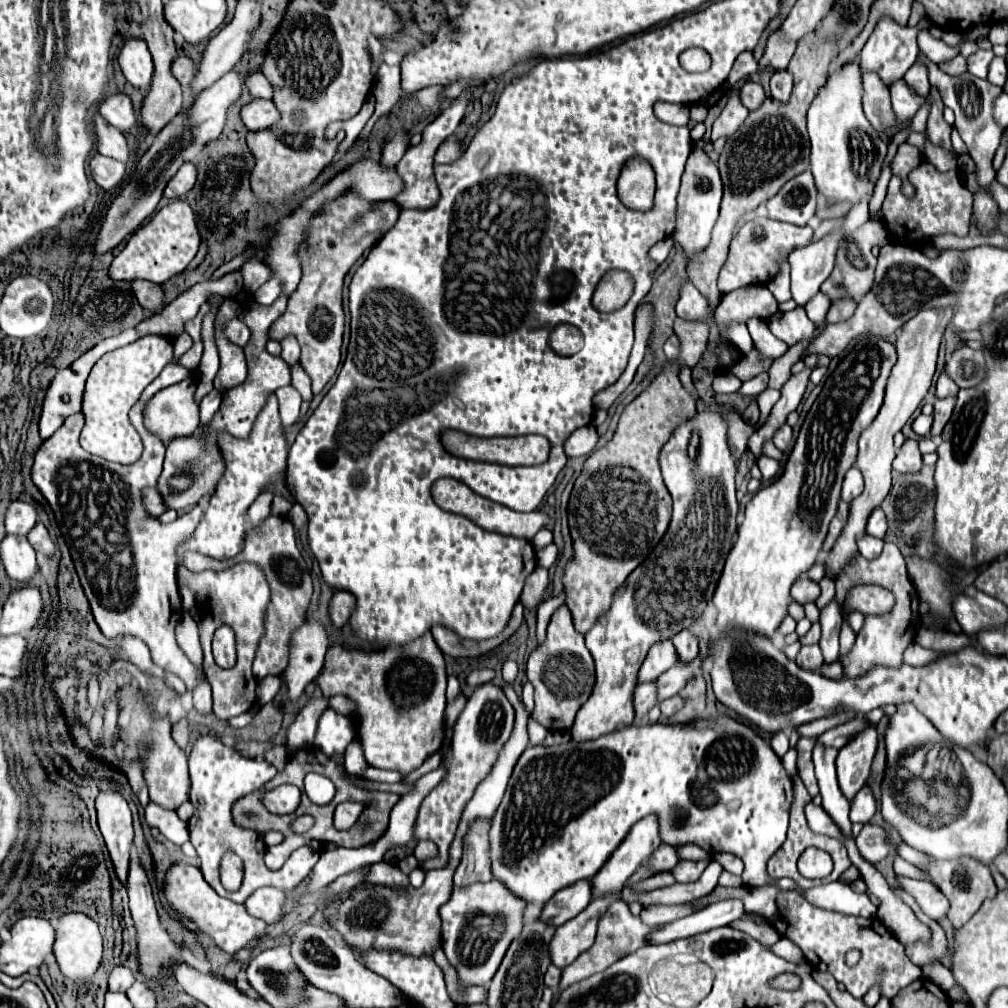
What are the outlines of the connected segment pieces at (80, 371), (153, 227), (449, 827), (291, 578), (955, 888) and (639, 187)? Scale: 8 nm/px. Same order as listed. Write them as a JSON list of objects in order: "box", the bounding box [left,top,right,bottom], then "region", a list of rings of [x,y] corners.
[{"box":[39,339,123,439],"region":[[[105,339],[105,341],[97,343],[91,351],[87,351],[85,355],[81,355],[71,367],[63,369],[63,371],[59,371],[59,373],[55,375],[55,379],[51,381],[51,385],[49,385],[49,389],[47,389],[45,403],[43,403],[43,413],[41,413],[41,421],[39,421],[41,439],[49,439],[49,437],[63,425],[63,421],[65,421],[69,415],[81,411],[81,397],[83,397],[83,389],[85,389],[85,381],[87,381],[87,377],[89,377],[89,371],[93,369],[93,365],[97,363],[99,357],[103,357],[107,351],[111,351],[111,349],[115,349],[115,347],[121,347],[121,345],[123,345],[121,341]]]},{"box":[109,201,201,283],"region":[[[175,201],[161,207],[147,225],[139,227],[125,249],[113,259],[109,267],[111,279],[147,279],[153,283],[165,283],[173,275],[187,269],[187,265],[197,255],[201,243],[199,230],[195,225],[195,215],[187,201]]]},{"box":[415,683,515,871],"region":[[[483,683],[479,685],[473,695],[467,699],[465,709],[457,717],[457,721],[451,727],[451,759],[449,759],[449,773],[447,777],[423,799],[417,825],[415,825],[415,837],[419,839],[431,839],[437,845],[437,855],[425,861],[419,861],[419,869],[429,871],[437,867],[445,867],[447,863],[447,851],[449,845],[455,837],[455,829],[461,817],[461,811],[465,803],[473,797],[475,787],[487,777],[491,771],[493,761],[497,759],[499,749],[505,745],[505,739],[509,739],[513,731],[513,721],[515,721],[515,711],[511,703],[507,701],[505,693],[501,687],[493,683]]]},{"box":[185,515,313,679],"region":[[[271,515],[261,531],[251,531],[245,539],[245,549],[241,555],[237,555],[231,561],[215,561],[211,557],[205,557],[201,553],[187,553],[185,555],[185,565],[193,573],[201,571],[223,571],[237,561],[255,561],[265,569],[265,575],[271,585],[271,603],[267,607],[267,617],[265,617],[265,637],[259,643],[257,657],[253,661],[253,675],[257,679],[263,679],[267,675],[281,675],[287,667],[289,661],[289,651],[291,651],[291,635],[305,623],[307,609],[311,603],[311,593],[313,593],[313,581],[307,571],[307,565],[297,549],[297,535],[293,529],[293,523],[287,517],[275,517]]]},{"box":[927,857,997,929],"region":[[[931,857],[931,865],[929,865],[927,873],[949,899],[949,903],[951,903],[949,921],[953,923],[955,929],[961,929],[965,923],[969,923],[969,919],[979,911],[985,897],[993,897],[997,893],[989,867],[985,867],[979,861],[969,859],[969,857],[961,857],[961,859],[953,859],[953,861],[937,861]]]},{"box":[617,161,655,211],"region":[[[629,161],[617,181],[617,193],[625,207],[635,211],[651,211],[654,206],[655,179],[651,165],[645,161]]]}]

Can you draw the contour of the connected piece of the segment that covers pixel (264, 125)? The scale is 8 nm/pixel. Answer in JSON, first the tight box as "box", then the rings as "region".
{"box":[241,99,281,131],"region":[[[253,99],[241,111],[241,119],[249,131],[263,131],[273,127],[279,121],[279,115],[281,113],[277,111],[277,107],[265,99]]]}

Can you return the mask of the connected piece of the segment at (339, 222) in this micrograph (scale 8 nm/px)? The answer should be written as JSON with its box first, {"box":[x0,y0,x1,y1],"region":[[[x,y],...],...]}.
{"box":[269,195,399,395],"region":[[[343,195],[337,201],[333,201],[329,207],[321,211],[321,215],[315,217],[309,233],[309,243],[301,249],[301,265],[303,265],[303,277],[297,287],[297,291],[289,297],[287,311],[273,323],[269,329],[271,337],[275,341],[281,341],[285,335],[293,333],[301,345],[301,367],[311,377],[311,389],[314,395],[319,394],[337,370],[341,359],[341,346],[343,339],[343,301],[341,301],[341,289],[343,279],[351,265],[365,253],[365,249],[373,247],[397,221],[399,207],[393,201],[379,201],[377,207],[371,209],[371,201],[363,201],[357,195]]]}

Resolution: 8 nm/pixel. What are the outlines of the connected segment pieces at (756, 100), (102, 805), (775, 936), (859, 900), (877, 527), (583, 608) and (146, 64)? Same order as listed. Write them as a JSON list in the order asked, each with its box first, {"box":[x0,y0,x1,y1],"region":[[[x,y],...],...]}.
[{"box":[739,81,765,111],"region":[[[747,81],[747,83],[743,85],[743,89],[739,91],[739,97],[741,97],[741,103],[743,103],[749,111],[753,111],[753,109],[757,109],[757,107],[763,103],[765,91],[763,91],[763,87],[761,87],[759,83]]]},{"box":[95,789,133,885],"region":[[[113,789],[99,791],[95,805],[97,805],[99,829],[103,833],[109,855],[113,859],[115,873],[119,881],[125,885],[129,853],[131,853],[131,843],[133,843],[133,823],[131,823],[129,805],[123,799],[123,795]]]},{"box":[730,920,781,945],"region":[[[735,920],[730,926],[747,933],[759,941],[759,943],[765,943],[765,945],[773,945],[773,943],[777,943],[777,941],[781,939],[779,933],[775,931],[775,927],[771,927],[769,923],[761,923],[761,925],[757,925],[753,921]]]},{"box":[805,881,877,917],"region":[[[835,881],[823,887],[813,887],[805,891],[805,897],[823,909],[847,913],[847,915],[861,915],[861,917],[875,917],[877,907],[871,903],[867,893],[855,893],[849,885]]]},{"box":[867,507,887,537],"region":[[[877,507],[871,515],[869,515],[869,521],[867,521],[867,533],[873,535],[873,537],[883,537],[887,531],[887,519],[883,515],[883,509]]]},{"box":[563,319,711,633],"region":[[[675,319],[675,335],[679,337],[679,357],[675,361],[669,361],[663,367],[663,371],[651,381],[651,385],[623,409],[623,415],[619,419],[613,439],[605,447],[589,455],[581,475],[575,481],[571,503],[569,503],[569,527],[571,527],[575,557],[567,565],[563,581],[567,589],[565,603],[571,609],[573,623],[579,633],[587,633],[593,627],[593,623],[599,619],[599,615],[603,615],[611,607],[611,599],[617,587],[621,587],[625,579],[631,575],[631,571],[647,559],[647,555],[653,551],[653,547],[661,541],[663,533],[667,531],[667,525],[671,519],[671,495],[661,479],[657,457],[663,443],[669,439],[673,427],[685,421],[697,409],[693,395],[679,381],[679,371],[681,367],[693,369],[699,363],[709,341],[709,331],[711,331],[711,319],[709,321]]]},{"box":[119,39,153,95],"region":[[[129,39],[119,55],[119,65],[125,79],[143,95],[149,93],[149,83],[153,77],[153,61],[147,43],[141,39]]]}]

